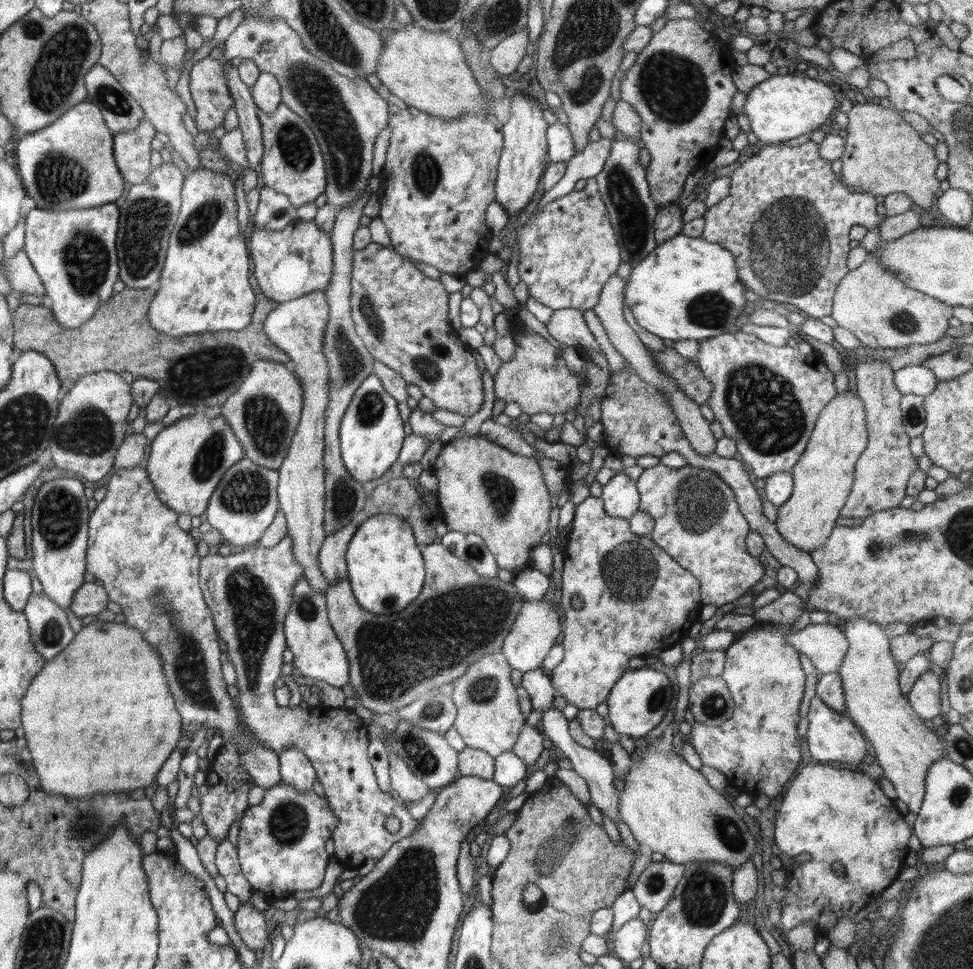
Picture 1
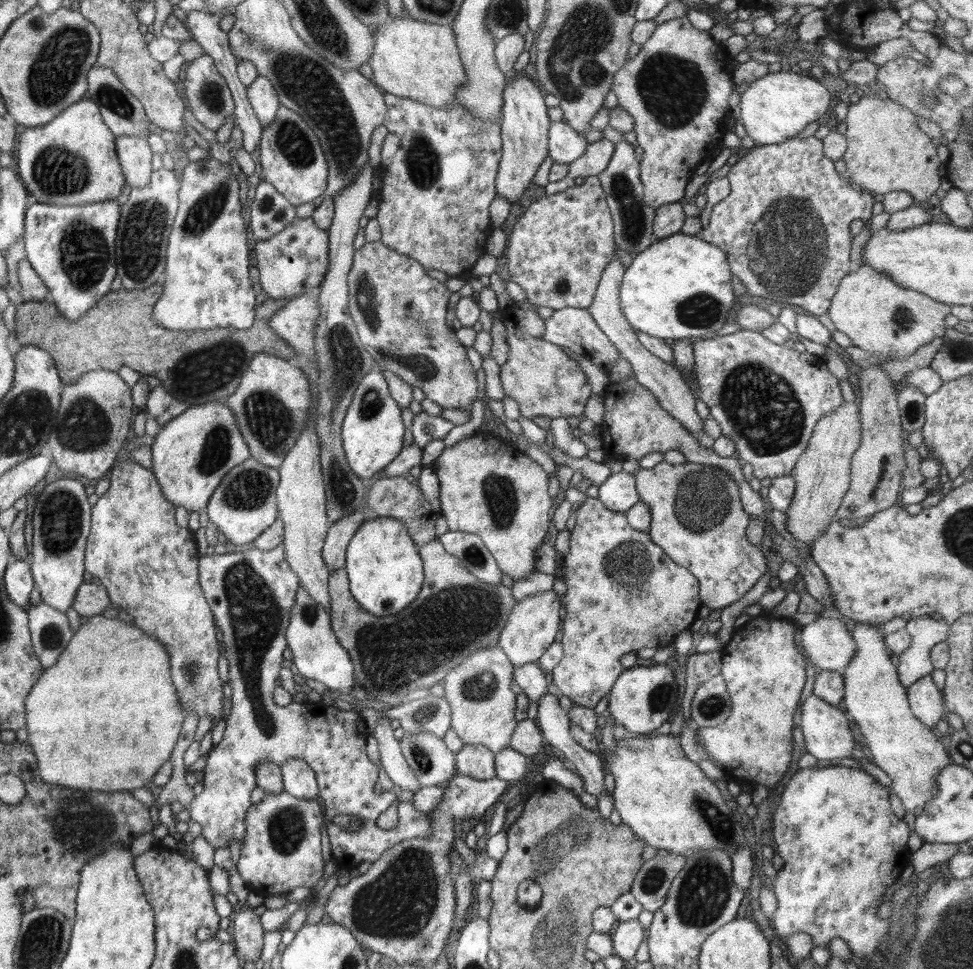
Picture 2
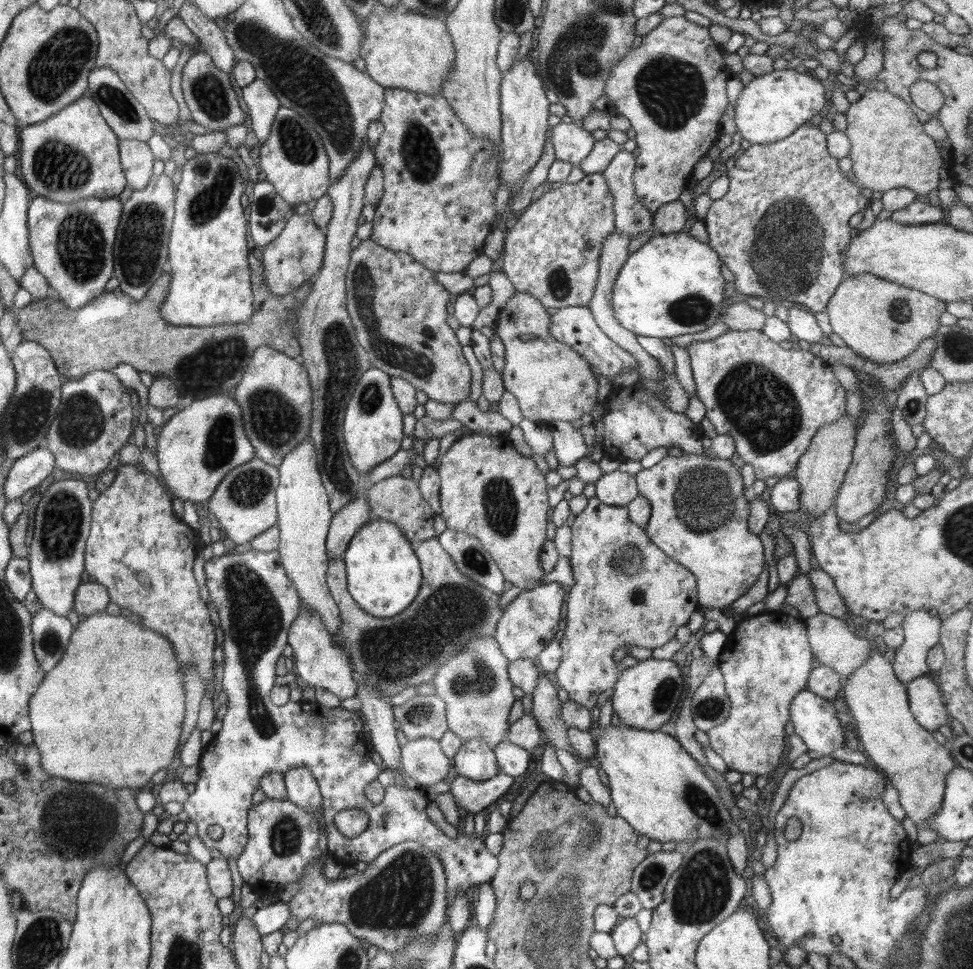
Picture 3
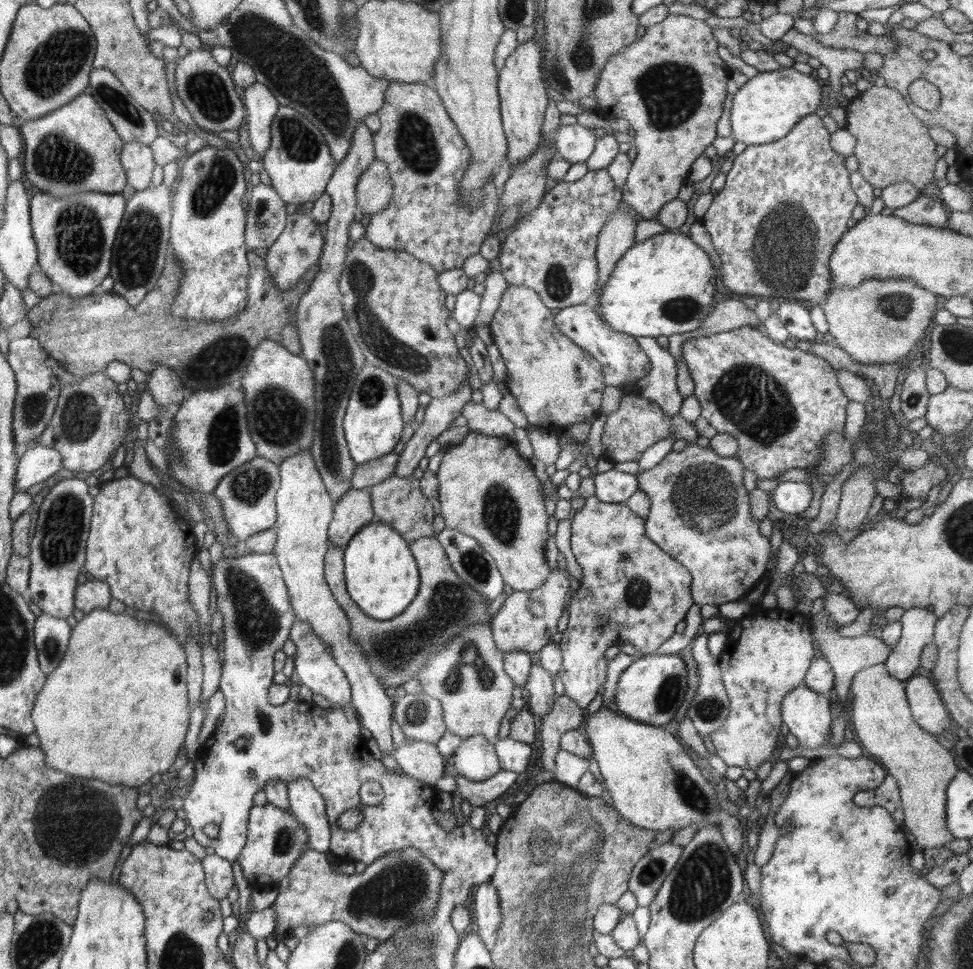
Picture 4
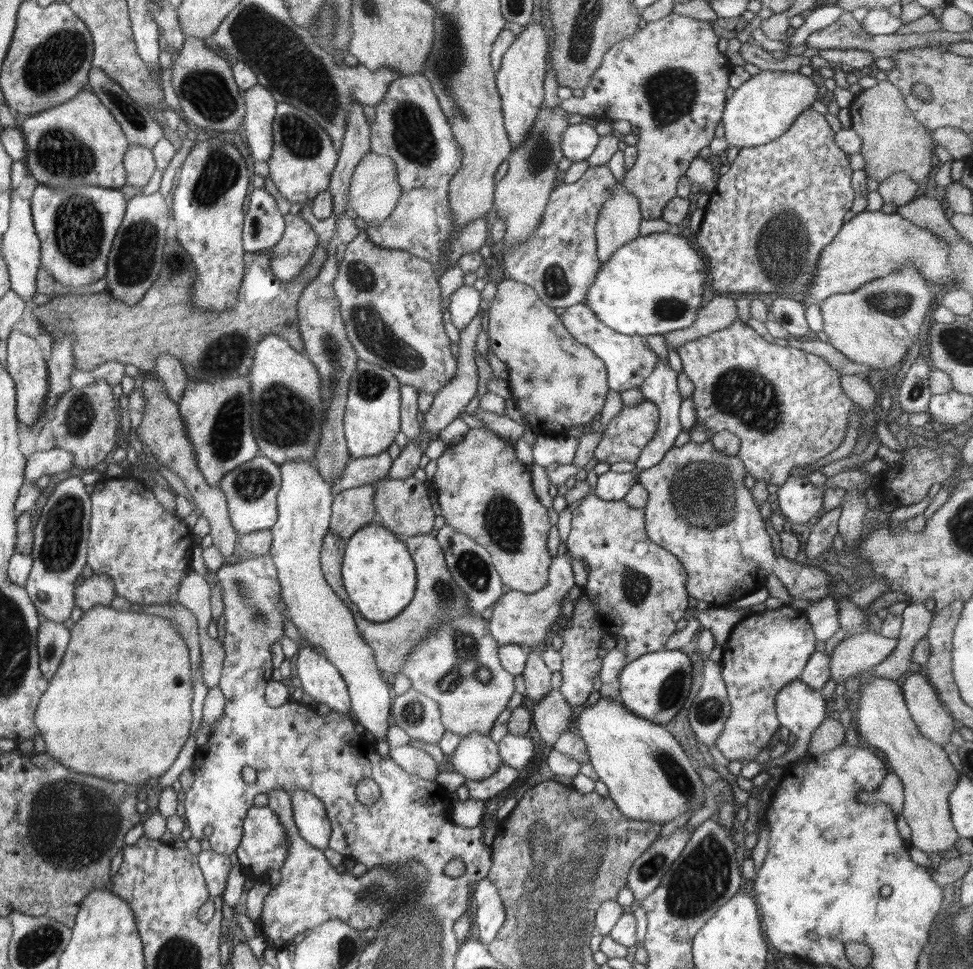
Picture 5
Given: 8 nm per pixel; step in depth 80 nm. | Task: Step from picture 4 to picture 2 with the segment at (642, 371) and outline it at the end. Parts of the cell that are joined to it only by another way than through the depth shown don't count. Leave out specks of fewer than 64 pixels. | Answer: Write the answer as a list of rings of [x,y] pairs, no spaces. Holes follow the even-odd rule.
[[[566,307],[554,311],[554,313],[545,320],[543,336],[551,343],[558,346],[566,346],[566,348],[570,348],[574,354],[588,358],[592,364],[602,367],[605,372],[609,372],[611,364],[618,357],[621,357],[615,344],[612,344],[609,338],[603,333],[603,330],[598,328],[598,325],[594,322],[594,319],[590,316],[587,309]]]

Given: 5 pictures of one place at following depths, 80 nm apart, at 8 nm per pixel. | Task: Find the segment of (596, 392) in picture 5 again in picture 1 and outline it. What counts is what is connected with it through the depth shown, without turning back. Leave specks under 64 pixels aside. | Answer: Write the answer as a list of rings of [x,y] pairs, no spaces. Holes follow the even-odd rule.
[[[516,317],[508,323],[515,342],[515,355],[512,360],[501,363],[498,374],[494,376],[495,398],[501,398],[506,403],[516,402],[522,412],[529,415],[538,412],[555,415],[583,409],[586,404],[584,375],[570,371],[561,351],[520,319]]]

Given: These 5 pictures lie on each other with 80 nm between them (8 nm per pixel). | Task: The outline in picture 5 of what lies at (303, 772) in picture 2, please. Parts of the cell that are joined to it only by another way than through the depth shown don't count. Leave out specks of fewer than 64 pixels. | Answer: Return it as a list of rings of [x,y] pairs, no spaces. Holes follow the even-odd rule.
[[[294,789],[289,796],[294,822],[310,846],[324,850],[329,846],[331,824],[322,801],[313,792]]]

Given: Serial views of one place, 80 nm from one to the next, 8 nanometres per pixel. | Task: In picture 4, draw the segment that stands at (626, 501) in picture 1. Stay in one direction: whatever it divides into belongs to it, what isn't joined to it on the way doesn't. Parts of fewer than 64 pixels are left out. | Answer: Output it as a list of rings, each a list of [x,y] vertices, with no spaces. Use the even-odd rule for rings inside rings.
[[[610,469],[594,478],[595,497],[606,503],[624,503],[639,489],[636,474]]]

